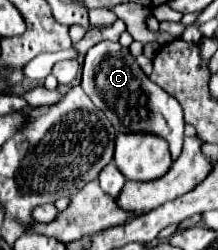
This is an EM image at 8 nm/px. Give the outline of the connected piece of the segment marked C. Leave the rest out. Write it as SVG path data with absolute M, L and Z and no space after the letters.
M102 40L92 46L84 58L82 88L92 102L108 116L118 132L152 132L160 134L170 144L172 158L178 158L184 140L184 112L178 100L154 84L138 66L130 48L118 42Z

